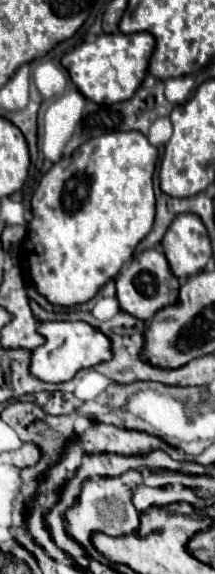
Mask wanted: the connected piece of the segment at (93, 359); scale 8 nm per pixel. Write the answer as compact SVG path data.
M46 321L40 323L38 333L46 337L46 343L38 349L32 351L32 361L30 361L30 371L38 379L46 383L62 383L70 381L80 369L94 367L102 361L112 359L110 351L110 339L102 335L96 327L90 327L88 323L82 321Z

